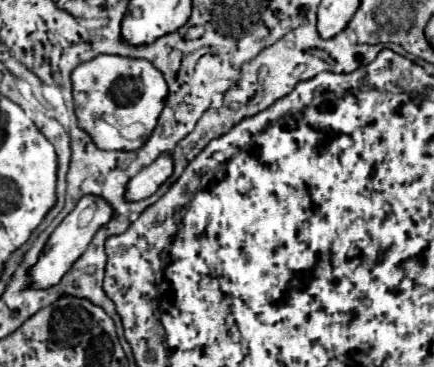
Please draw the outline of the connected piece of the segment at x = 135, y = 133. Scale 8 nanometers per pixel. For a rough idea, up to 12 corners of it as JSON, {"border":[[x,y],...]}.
{"border":[[147,60],[71,72],[77,124],[101,150],[139,150],[167,84]]}

